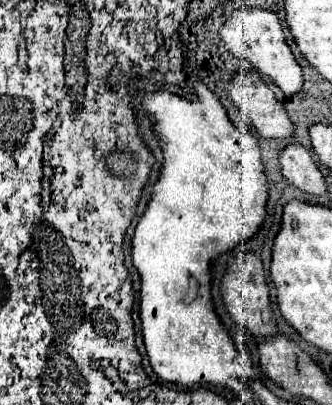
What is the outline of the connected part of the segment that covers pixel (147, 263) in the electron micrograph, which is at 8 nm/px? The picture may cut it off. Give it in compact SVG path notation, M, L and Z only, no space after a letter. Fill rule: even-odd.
M200 81L194 83L198 101L182 99L174 93L142 93L142 105L152 117L154 135L162 147L164 161L160 177L152 187L148 207L140 217L134 235L130 257L132 265L140 273L140 321L144 347L150 359L154 373L170 383L194 385L194 383L212 383L224 385L228 379L250 381L252 363L240 357L238 347L230 339L228 331L222 327L214 313L210 297L210 261L250 239L264 221L268 185L264 175L264 165L260 159L258 139L238 127L228 119L226 109L218 97ZM190 281L196 281L198 291L194 299L188 299Z

